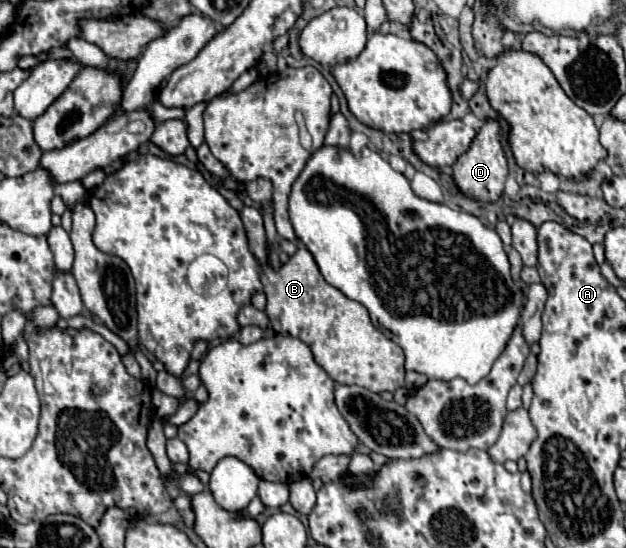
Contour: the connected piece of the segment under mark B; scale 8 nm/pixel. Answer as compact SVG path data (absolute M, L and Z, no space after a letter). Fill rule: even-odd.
M246 206L242 222L250 240L250 252L260 262L260 280L268 298L266 316L270 326L278 334L288 334L306 342L316 362L334 378L336 384L356 384L370 392L396 392L404 386L404 352L398 344L388 340L372 322L366 308L354 300L348 300L340 290L326 284L312 254L298 242L298 252L292 260L272 268L268 264L268 252L262 244L262 214L254 206Z

